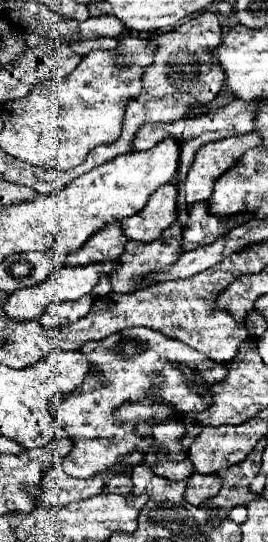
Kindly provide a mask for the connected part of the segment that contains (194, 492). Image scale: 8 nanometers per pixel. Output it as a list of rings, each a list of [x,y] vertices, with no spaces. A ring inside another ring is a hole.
[[[193,473],[193,477],[189,479],[187,491],[185,491],[185,499],[191,505],[201,505],[201,501],[217,495],[221,489],[221,481],[217,475],[199,475]]]

